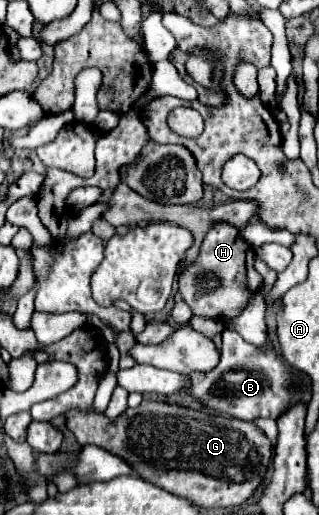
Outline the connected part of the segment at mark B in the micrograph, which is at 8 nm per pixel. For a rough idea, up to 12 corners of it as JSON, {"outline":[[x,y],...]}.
{"outline":[[224,329],[190,393],[210,411],[256,421],[286,411],[296,375],[272,347]]}

